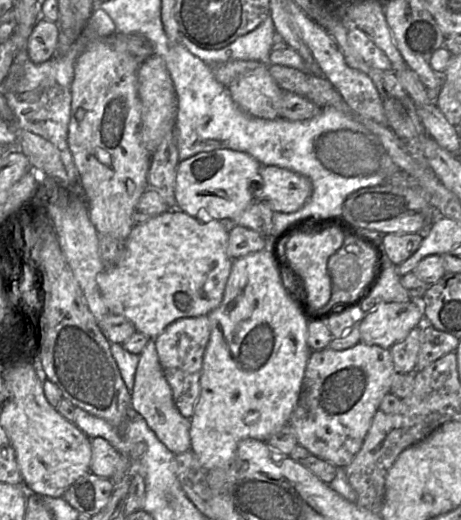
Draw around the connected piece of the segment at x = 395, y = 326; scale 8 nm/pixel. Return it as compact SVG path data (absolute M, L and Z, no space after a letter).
M412 300L383 303L361 315L360 342L390 349L404 340L413 328L423 325L424 321L424 312Z

